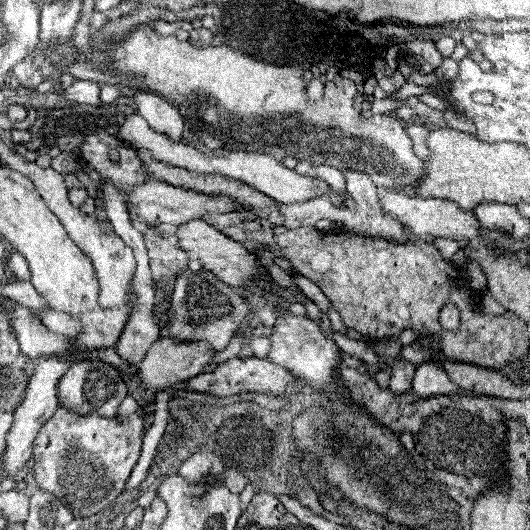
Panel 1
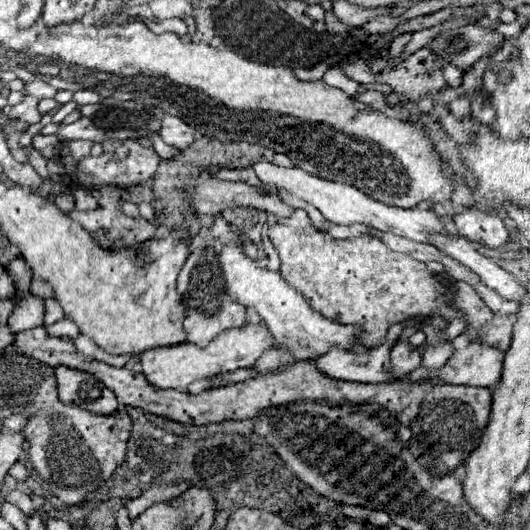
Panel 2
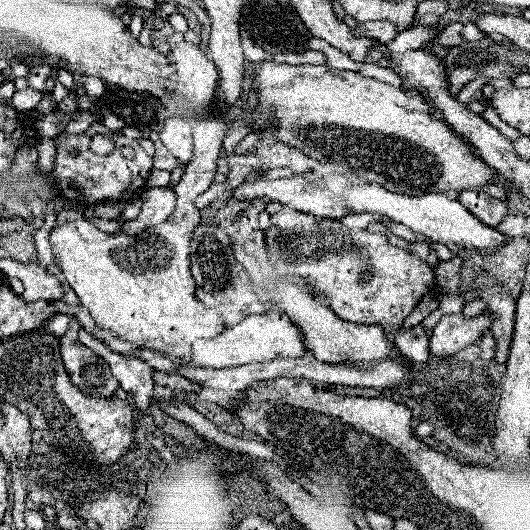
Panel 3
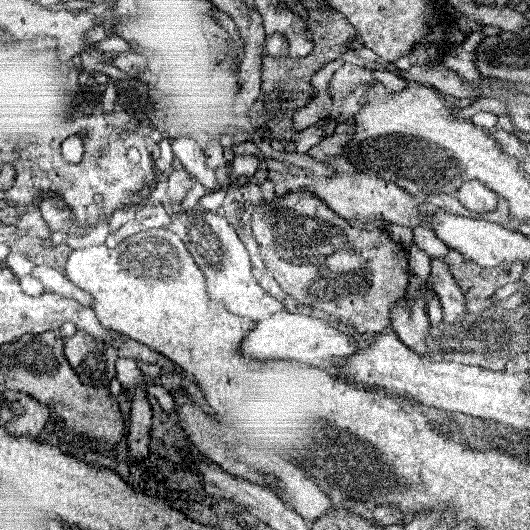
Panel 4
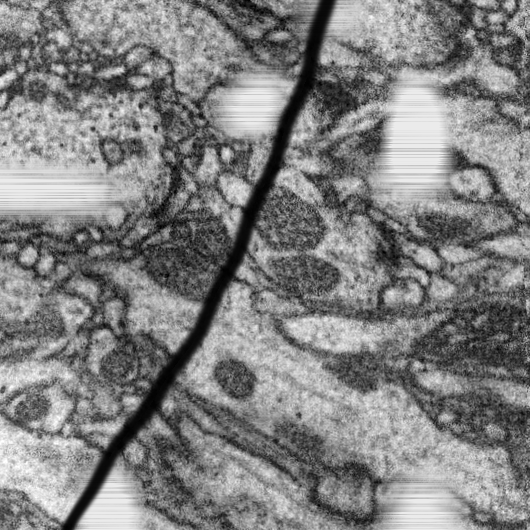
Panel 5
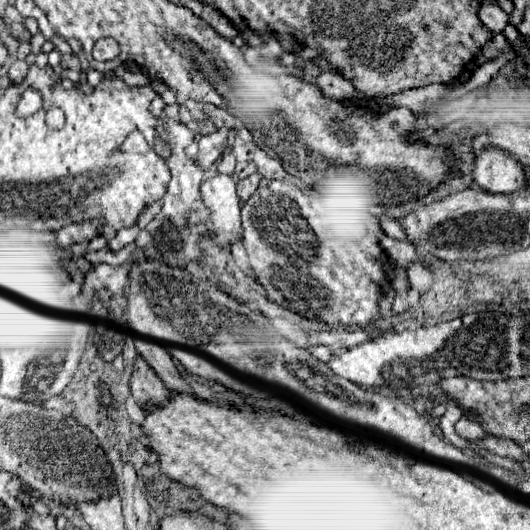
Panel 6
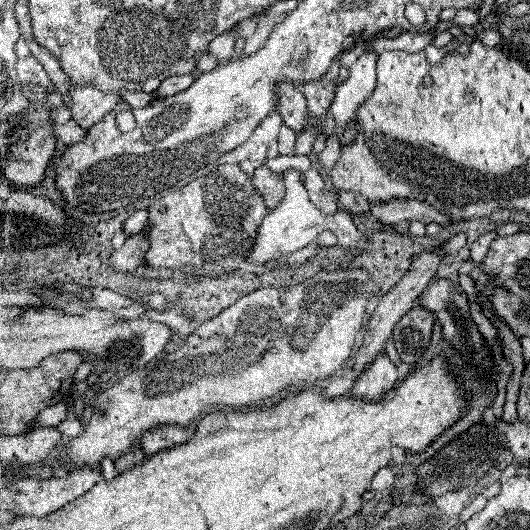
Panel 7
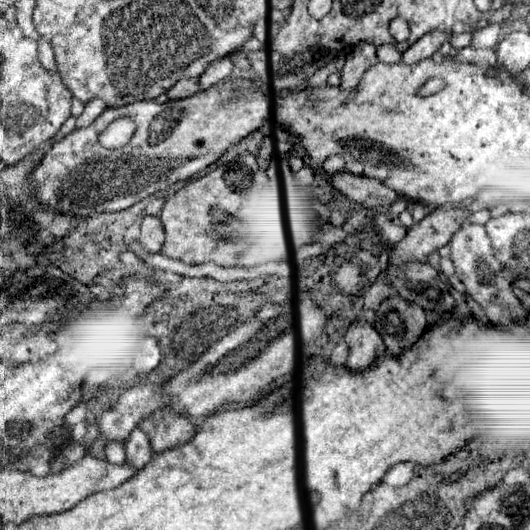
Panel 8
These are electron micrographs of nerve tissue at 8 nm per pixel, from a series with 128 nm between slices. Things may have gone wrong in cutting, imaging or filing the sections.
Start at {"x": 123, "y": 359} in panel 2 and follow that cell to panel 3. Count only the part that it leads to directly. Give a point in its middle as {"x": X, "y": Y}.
{"x": 272, "y": 336}

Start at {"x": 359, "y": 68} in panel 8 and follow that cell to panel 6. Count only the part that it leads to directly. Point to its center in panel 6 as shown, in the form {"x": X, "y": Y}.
{"x": 174, "y": 230}

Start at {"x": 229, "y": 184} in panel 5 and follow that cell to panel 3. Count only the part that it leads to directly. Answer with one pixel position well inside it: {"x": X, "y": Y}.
{"x": 176, "y": 135}

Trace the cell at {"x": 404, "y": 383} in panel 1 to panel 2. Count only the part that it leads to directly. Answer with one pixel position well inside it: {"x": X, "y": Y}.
{"x": 406, "y": 359}

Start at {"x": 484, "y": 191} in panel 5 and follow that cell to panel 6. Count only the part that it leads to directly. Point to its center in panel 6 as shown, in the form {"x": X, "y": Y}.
{"x": 498, "y": 172}

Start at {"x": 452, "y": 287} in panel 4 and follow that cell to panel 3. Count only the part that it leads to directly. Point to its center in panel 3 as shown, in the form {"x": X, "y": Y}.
{"x": 453, "y": 333}

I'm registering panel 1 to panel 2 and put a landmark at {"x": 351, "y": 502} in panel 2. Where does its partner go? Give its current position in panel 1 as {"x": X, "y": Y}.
{"x": 354, "y": 512}

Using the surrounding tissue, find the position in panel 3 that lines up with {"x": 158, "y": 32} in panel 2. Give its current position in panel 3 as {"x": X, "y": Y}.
{"x": 153, "y": 26}

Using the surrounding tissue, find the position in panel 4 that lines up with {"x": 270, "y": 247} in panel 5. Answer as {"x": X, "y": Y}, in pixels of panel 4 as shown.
{"x": 287, "y": 254}

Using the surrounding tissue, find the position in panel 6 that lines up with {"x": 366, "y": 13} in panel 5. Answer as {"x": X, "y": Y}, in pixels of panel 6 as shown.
{"x": 383, "y": 27}

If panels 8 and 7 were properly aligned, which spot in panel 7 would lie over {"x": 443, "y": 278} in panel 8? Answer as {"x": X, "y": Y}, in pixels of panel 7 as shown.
{"x": 450, "y": 281}

